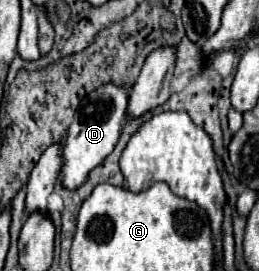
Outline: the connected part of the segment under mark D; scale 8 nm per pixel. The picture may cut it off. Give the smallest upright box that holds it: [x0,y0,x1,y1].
[62,83,130,189]

